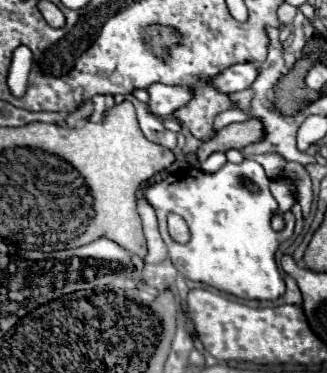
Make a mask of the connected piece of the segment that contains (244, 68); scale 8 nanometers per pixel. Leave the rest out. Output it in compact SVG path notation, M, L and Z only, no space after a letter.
M242 62L242 64L230 66L228 70L224 70L224 74L212 78L212 82L220 92L232 94L232 92L244 90L244 88L250 88L252 82L256 80L256 74L258 74L258 66L256 64Z

